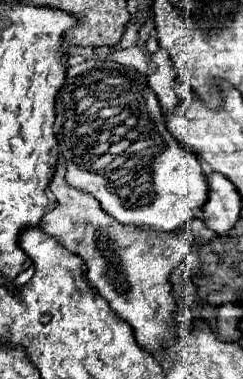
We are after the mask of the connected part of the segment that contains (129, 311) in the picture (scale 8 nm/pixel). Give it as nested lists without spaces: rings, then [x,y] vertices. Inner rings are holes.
[[[59,155],[51,179],[51,193],[55,195],[57,205],[41,219],[39,227],[85,261],[91,285],[109,301],[111,309],[133,327],[137,343],[149,353],[159,355],[163,343],[173,335],[171,321],[175,301],[169,293],[169,273],[189,253],[193,243],[191,231],[161,233],[161,237],[157,237],[157,233],[123,225],[107,215],[91,193],[67,185],[65,173],[65,161],[63,155]]]

